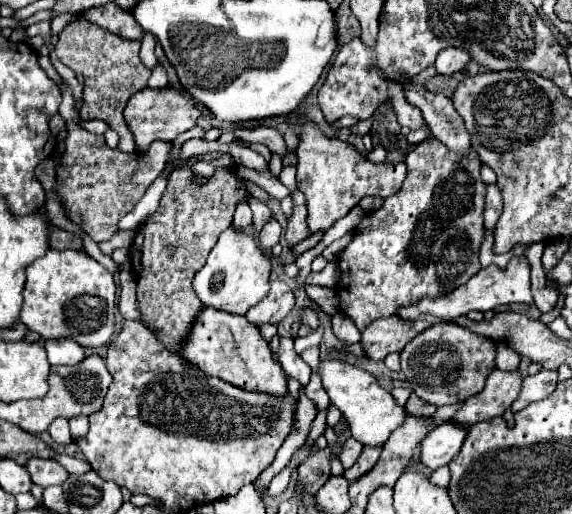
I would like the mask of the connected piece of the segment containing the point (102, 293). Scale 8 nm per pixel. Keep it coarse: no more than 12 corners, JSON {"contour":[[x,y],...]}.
{"contour":[[87,252],[27,266],[21,322],[111,342],[115,280]]}

